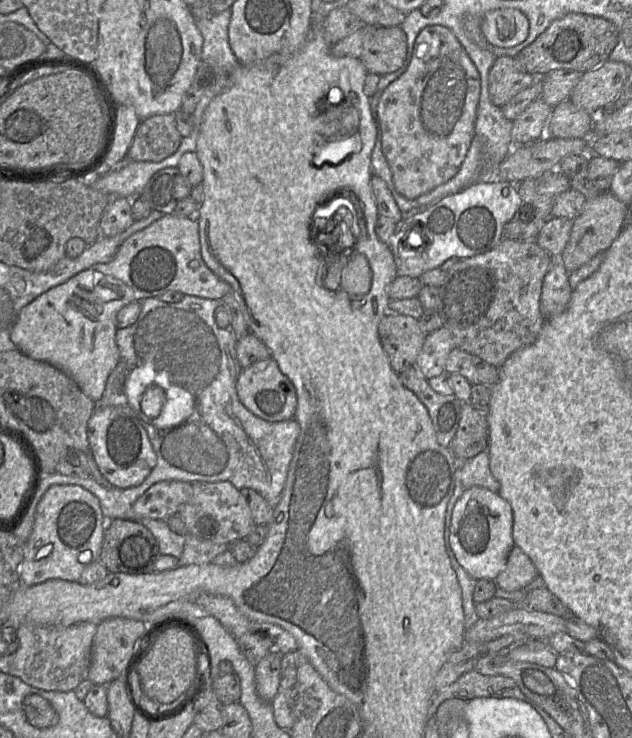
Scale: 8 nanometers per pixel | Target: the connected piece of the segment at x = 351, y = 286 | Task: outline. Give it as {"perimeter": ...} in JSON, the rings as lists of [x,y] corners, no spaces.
{"perimeter":[[[352,253],[347,265],[341,271],[341,289],[350,295],[351,299],[361,299],[372,285],[372,271],[365,255]]]}

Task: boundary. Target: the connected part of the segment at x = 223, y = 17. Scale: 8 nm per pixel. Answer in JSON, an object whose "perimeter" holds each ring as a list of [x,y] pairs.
{"perimeter":[[[231,7],[209,19],[196,19],[203,37],[201,62],[219,66],[229,75],[240,65],[229,44],[228,28]]]}

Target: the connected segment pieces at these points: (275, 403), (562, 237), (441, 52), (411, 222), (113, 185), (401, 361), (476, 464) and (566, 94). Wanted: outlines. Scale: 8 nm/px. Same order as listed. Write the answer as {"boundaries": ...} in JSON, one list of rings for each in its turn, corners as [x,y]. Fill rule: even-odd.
{"boundaries":[[[[273,358],[258,361],[240,372],[236,391],[240,402],[254,415],[269,422],[294,419],[297,395],[291,381],[280,371]]],[[[552,217],[540,230],[535,242],[553,258],[559,259],[571,234],[573,221]]],[[[431,25],[423,28],[416,38],[407,70],[385,88],[380,96],[376,109],[376,127],[377,132],[379,127],[381,129],[382,152],[391,169],[394,187],[400,195],[409,200],[419,198],[438,186],[445,184],[456,175],[475,137],[475,119],[479,96],[479,72],[456,36],[448,28],[440,25]]],[[[484,179],[421,209],[418,213],[404,214],[388,243],[394,256],[397,274],[419,278],[449,259],[470,258],[495,248],[503,239],[505,224],[513,218],[521,204],[518,185],[519,183],[510,183],[503,179]],[[410,231],[422,233],[424,243],[420,249],[406,246],[405,240]]],[[[193,130],[188,137],[183,137],[178,150],[161,162],[135,162],[125,156],[111,167],[111,173],[102,175],[89,187],[111,196],[136,198],[154,174],[165,168],[177,167],[185,153],[196,153],[199,132],[200,130]]],[[[387,313],[380,321],[378,335],[396,373],[415,366],[427,334],[411,316]]],[[[483,451],[473,458],[459,461],[462,462],[458,468],[460,480],[465,489],[479,486],[496,493],[499,492],[500,485],[490,471],[487,451]]],[[[555,70],[544,77],[542,81],[542,93],[539,99],[551,107],[569,100],[575,86],[581,80],[584,73],[574,70]]]]}

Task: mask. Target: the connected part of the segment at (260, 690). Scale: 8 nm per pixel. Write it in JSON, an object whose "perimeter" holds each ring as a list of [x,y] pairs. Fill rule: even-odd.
{"perimeter":[[[269,653],[255,666],[257,693],[266,702],[271,702],[279,692],[283,656],[279,653]]]}

